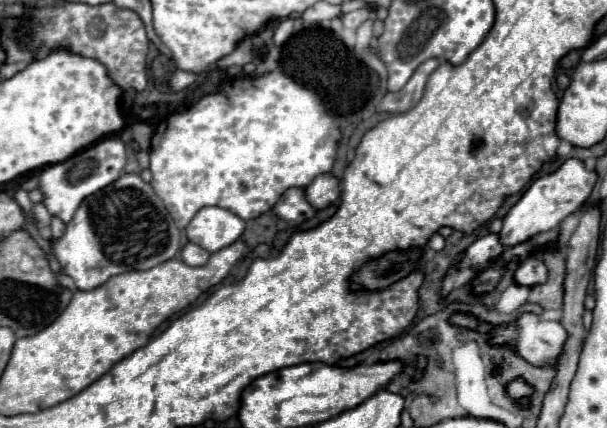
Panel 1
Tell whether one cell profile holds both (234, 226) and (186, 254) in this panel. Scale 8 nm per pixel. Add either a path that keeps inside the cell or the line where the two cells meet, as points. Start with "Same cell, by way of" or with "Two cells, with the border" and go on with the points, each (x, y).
Two cells, with the border (185, 240), (194, 242), (194, 244), (198, 244), (198, 246), (201, 246), (204, 250), (207, 250), (211, 253)

